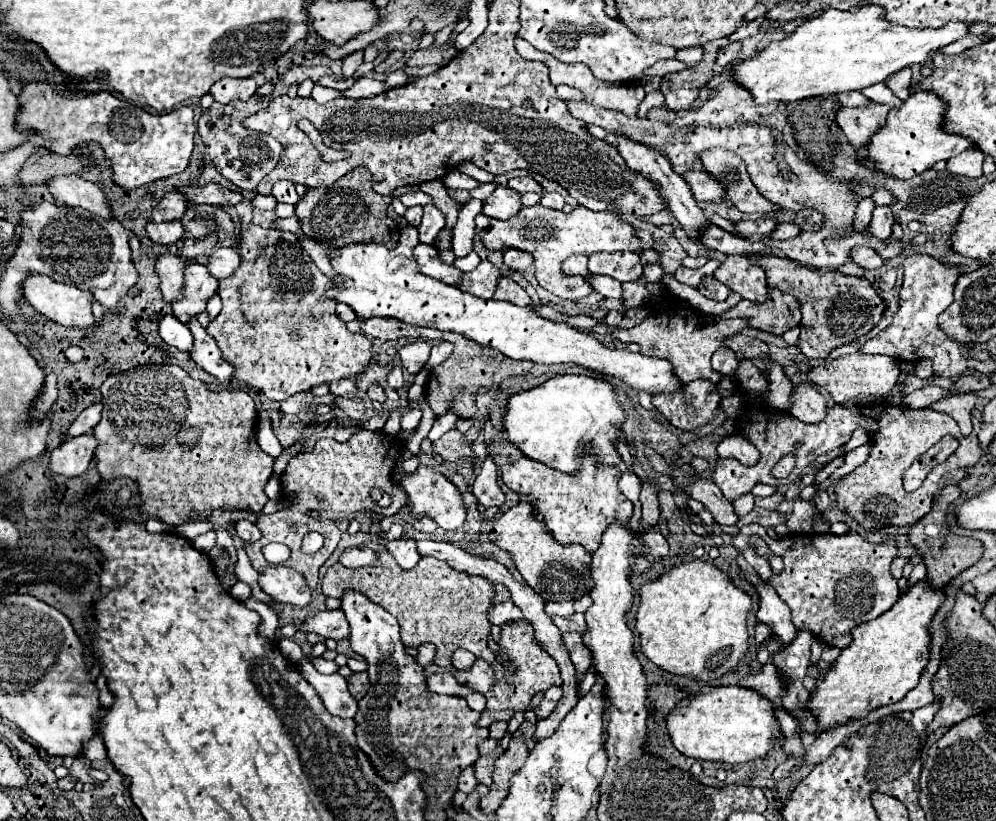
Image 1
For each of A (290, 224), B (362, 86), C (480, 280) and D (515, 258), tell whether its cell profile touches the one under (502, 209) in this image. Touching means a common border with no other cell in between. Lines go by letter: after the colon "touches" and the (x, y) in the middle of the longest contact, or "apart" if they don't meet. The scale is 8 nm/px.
A: apart
B: apart
C: apart
D: apart

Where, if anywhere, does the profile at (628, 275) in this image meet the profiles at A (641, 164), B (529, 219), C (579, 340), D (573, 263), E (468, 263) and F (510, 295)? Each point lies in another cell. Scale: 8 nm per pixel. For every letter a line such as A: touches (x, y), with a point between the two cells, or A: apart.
A: apart
B: touches (614, 252)
C: apart
D: touches (587, 263)
E: apart
F: apart

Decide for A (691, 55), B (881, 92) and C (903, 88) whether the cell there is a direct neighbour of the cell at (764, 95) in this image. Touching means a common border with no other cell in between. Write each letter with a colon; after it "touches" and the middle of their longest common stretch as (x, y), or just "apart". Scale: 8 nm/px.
A: apart
B: touches (872, 84)
C: touches (895, 72)

